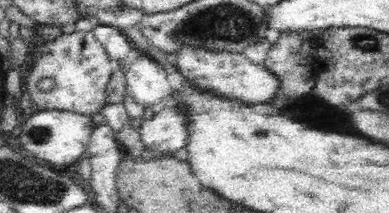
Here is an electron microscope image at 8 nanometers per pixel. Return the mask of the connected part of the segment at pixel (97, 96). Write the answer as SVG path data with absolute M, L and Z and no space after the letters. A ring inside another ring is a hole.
M76 30L75 32L65 33L61 35L61 37L57 37L55 41L46 42L42 47L39 61L33 65L30 76L25 80L31 100L39 105L41 109L70 111L91 116L92 114L99 113L99 111L107 105L104 91L114 71L113 65L111 65L109 58L106 56L105 48L102 46L102 43L97 40L95 34L93 34L92 31ZM45 78L53 81L53 87L51 87L49 91L41 91L41 89L39 89L39 83Z

